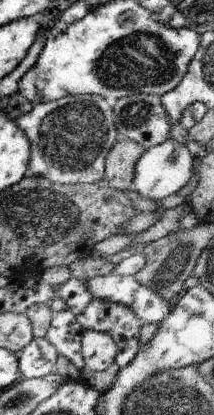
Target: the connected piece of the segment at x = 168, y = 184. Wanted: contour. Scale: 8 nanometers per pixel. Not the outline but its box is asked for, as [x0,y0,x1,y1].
[130,139,196,201]

